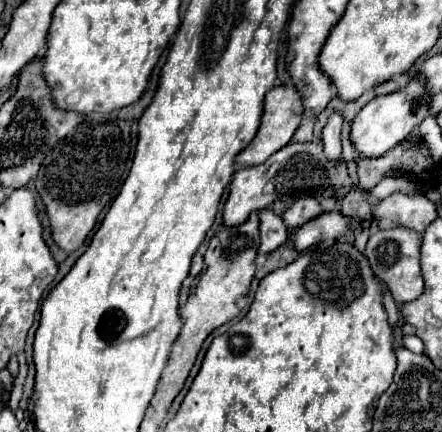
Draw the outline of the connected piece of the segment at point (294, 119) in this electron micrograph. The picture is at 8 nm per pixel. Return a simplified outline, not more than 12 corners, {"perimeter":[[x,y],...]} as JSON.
{"perimeter":[[295,87],[271,89],[259,131],[237,167],[261,165],[291,141],[303,117]]}

